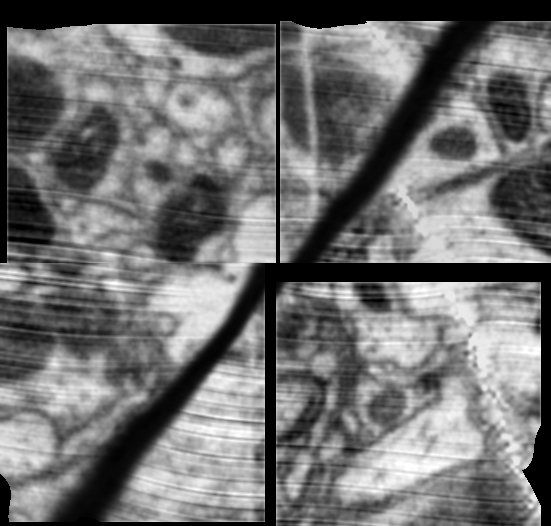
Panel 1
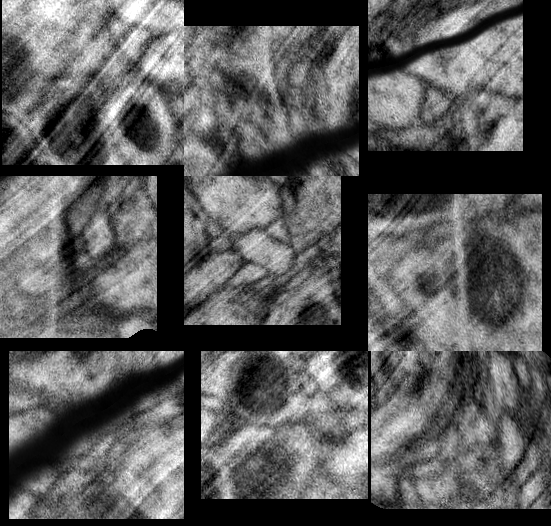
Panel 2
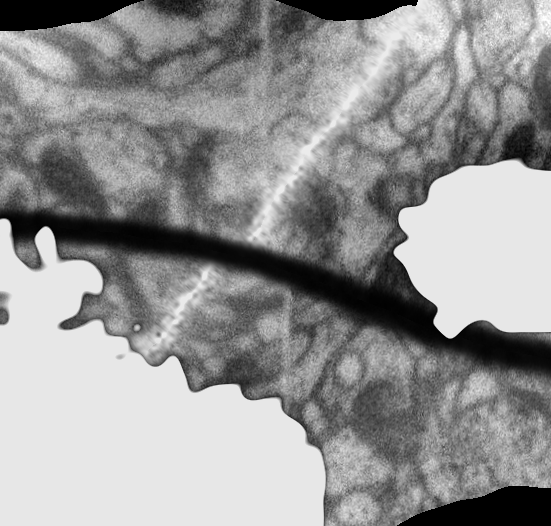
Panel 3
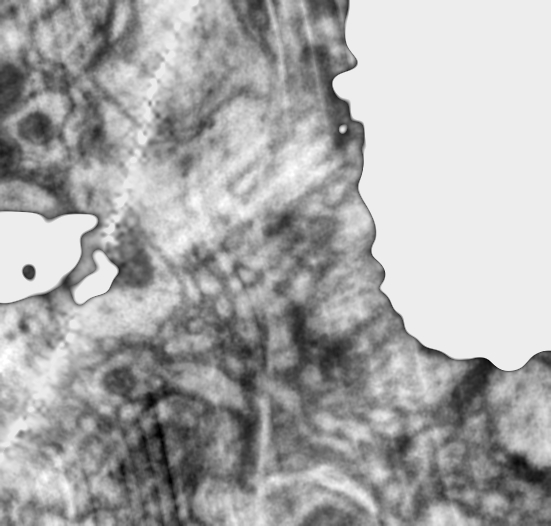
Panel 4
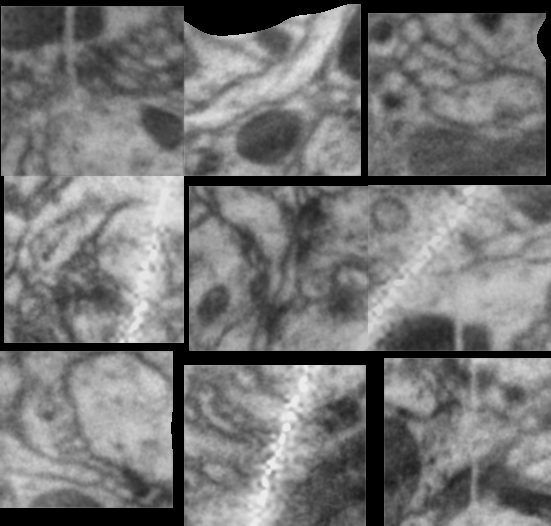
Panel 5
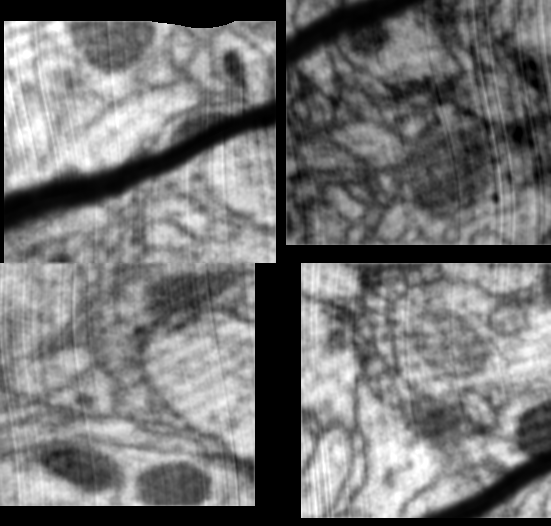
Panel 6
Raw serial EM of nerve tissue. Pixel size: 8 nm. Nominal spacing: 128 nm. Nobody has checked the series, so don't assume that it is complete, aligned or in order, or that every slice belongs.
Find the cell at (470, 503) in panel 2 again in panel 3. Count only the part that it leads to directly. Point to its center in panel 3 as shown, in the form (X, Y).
(525, 449)

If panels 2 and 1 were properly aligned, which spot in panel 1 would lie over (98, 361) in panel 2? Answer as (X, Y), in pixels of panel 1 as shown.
(97, 369)

